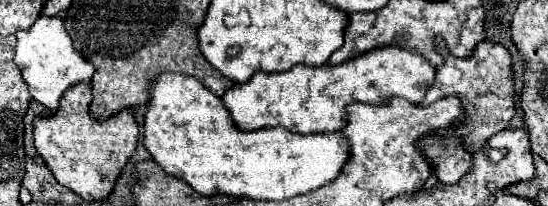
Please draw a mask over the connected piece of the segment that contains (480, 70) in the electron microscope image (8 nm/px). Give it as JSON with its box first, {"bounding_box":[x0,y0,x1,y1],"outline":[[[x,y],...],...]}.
{"bounding_box":[421,41,515,153],"outline":[[[483,41],[477,45],[471,59],[457,59],[449,53],[443,55],[445,65],[437,67],[435,83],[427,91],[421,105],[431,105],[433,101],[449,95],[457,95],[463,101],[465,121],[459,129],[453,131],[453,137],[461,137],[465,147],[475,153],[487,147],[487,141],[509,127],[511,119],[515,117],[515,83],[513,83],[513,69],[511,69],[511,53],[505,45]]]}

